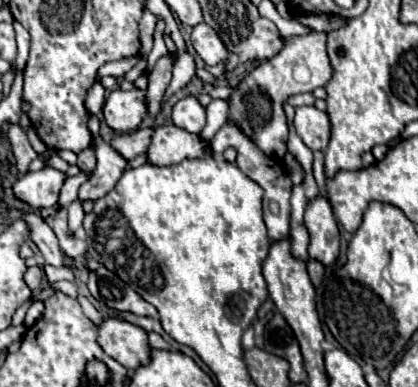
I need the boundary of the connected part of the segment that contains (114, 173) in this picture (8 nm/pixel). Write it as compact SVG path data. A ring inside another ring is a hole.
M94 136L94 142L96 142L98 166L96 166L94 174L90 176L90 180L84 182L78 190L78 198L82 202L98 200L106 192L110 192L128 166L128 160L124 160L124 156L120 156L120 152L116 152L110 144L104 144L98 136Z

